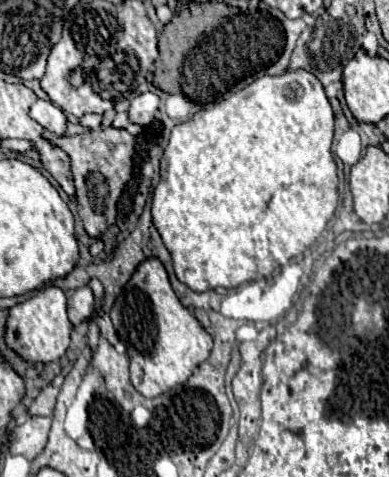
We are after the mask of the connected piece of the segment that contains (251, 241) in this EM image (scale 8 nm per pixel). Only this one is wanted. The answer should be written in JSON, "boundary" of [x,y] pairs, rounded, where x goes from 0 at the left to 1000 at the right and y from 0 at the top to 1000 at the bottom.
{"boundary":[[[735,147],[720,159],[674,159],[653,168],[632,184],[596,191],[591,203],[560,203],[550,214],[519,222],[509,239],[499,239],[483,256],[468,256],[447,264],[432,310],[422,314],[416,340],[411,340],[411,386],[396,398],[391,419],[391,457],[396,474],[411,486],[422,516],[432,520],[447,570],[468,595],[504,612],[530,612],[545,604],[607,604],[622,591],[663,587],[694,579],[710,562],[735,558],[756,537],[776,532],[787,520],[797,520],[817,495],[833,486],[838,470],[859,453],[864,428],[869,428],[869,352],[859,340],[859,327],[848,319],[859,289],[859,239],[853,222],[838,210],[833,184],[807,155],[787,147]]]}

